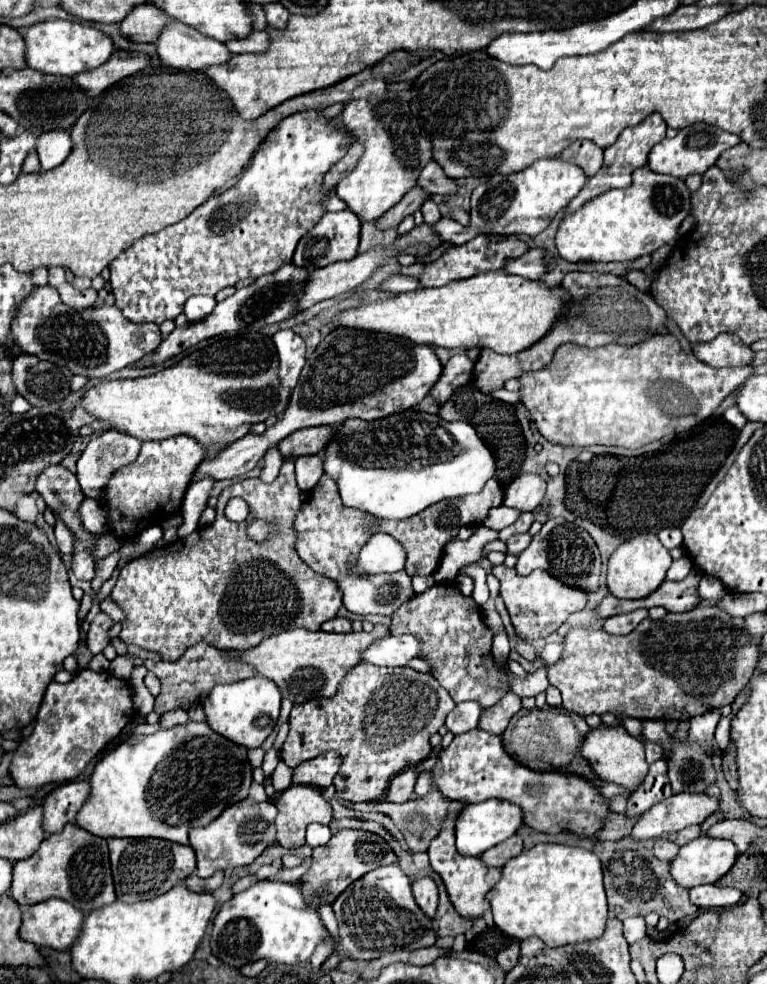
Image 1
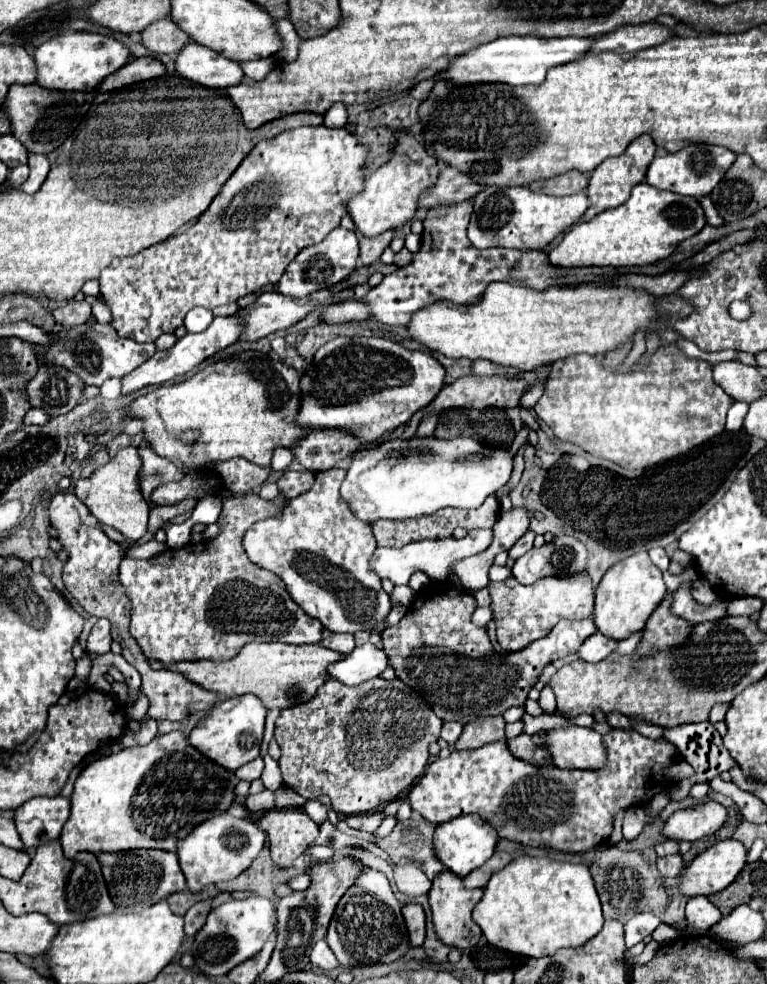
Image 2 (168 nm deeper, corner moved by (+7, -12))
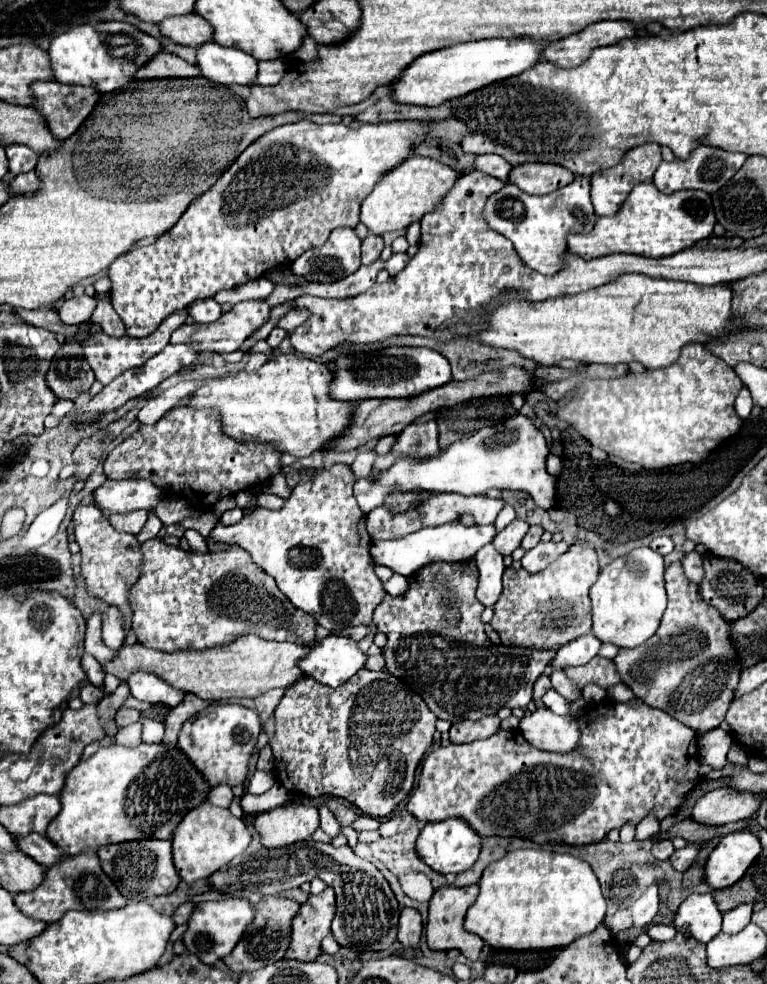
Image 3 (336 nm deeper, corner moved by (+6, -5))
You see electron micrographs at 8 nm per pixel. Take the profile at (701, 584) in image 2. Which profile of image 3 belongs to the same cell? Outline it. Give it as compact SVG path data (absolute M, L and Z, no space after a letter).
M693 550L693 552L683 556L681 564L685 568L687 578L695 584L701 584L701 580L703 580L703 558L701 558L701 554L697 550Z

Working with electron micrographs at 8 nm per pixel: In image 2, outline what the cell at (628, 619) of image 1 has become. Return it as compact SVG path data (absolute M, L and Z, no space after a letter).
M596 633L596 635L590 635L582 647L578 649L578 657L584 659L584 661L590 661L590 663L596 663L596 661L602 661L606 659L616 647L618 647L618 639L610 639L602 633Z

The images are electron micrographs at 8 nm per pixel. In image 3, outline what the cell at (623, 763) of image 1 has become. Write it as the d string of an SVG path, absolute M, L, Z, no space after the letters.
M549 708L527 712L519 724L529 744L547 752L569 752L579 742L579 728L571 716L559 716Z

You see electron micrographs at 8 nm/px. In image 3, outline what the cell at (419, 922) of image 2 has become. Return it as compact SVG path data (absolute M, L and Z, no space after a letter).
M405 908L401 912L401 918L399 918L399 934L397 934L397 940L405 948L417 948L417 944L421 940L421 934L423 934L421 914L417 910L413 910L413 908Z

